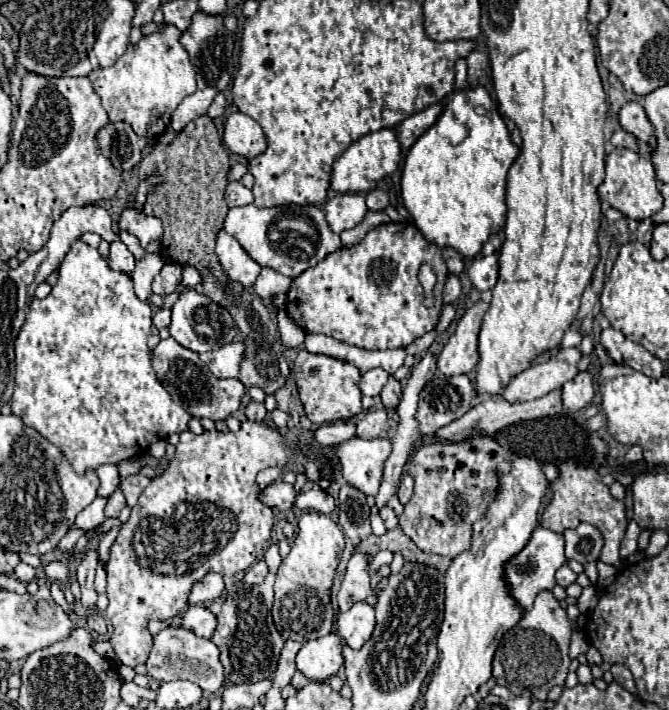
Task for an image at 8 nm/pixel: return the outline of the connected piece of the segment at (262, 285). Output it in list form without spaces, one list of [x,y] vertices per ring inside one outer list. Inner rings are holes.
[[[264,267],[262,273],[258,275],[256,283],[254,283],[254,291],[262,297],[262,299],[270,299],[274,293],[288,293],[292,287],[292,279],[280,275],[274,269]]]

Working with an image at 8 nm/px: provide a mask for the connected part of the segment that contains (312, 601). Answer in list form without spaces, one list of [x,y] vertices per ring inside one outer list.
[[[304,513],[298,521],[298,535],[290,555],[282,561],[274,583],[274,625],[282,639],[296,639],[308,643],[312,639],[332,633],[334,607],[330,589],[336,577],[338,563],[344,553],[344,535],[338,525],[322,513]]]

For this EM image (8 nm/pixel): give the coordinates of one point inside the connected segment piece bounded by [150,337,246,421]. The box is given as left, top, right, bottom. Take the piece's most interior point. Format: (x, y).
(186, 378)

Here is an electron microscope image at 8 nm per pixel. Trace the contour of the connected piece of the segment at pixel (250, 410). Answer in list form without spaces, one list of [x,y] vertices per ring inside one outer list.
[[[250,401],[248,407],[246,407],[246,417],[250,421],[264,421],[266,417],[266,409],[264,409],[264,403],[256,403],[256,401]]]

